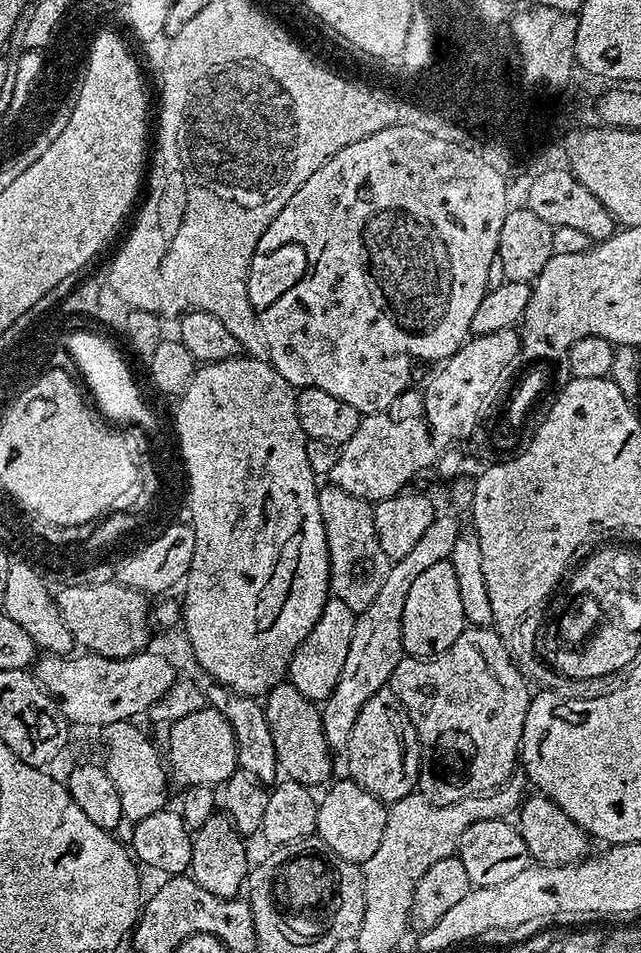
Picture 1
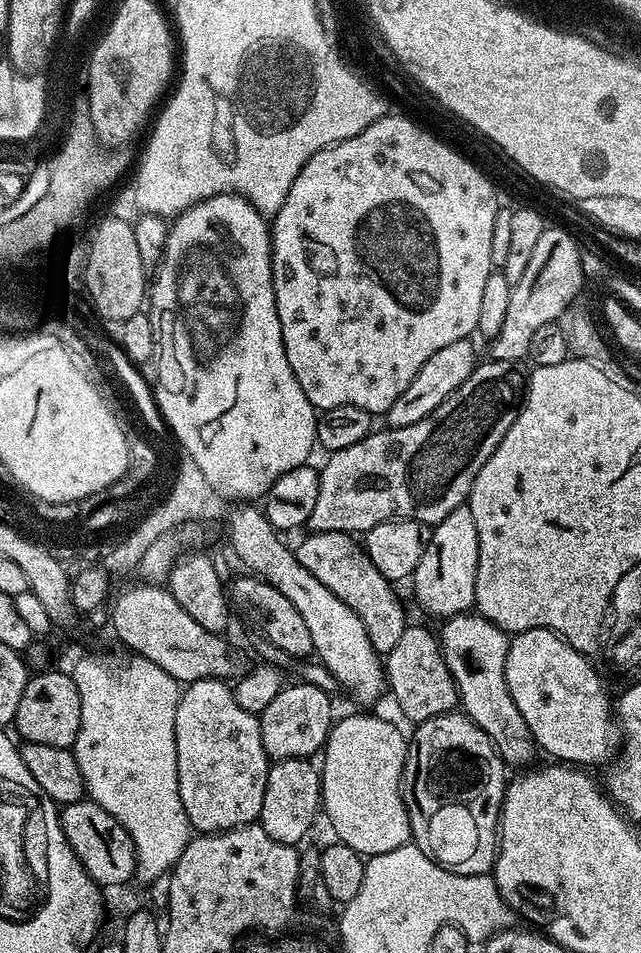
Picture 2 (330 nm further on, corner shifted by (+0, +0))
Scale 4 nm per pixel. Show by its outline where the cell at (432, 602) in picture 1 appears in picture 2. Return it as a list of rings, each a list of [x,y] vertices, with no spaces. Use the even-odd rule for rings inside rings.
[[[467,510],[451,512],[441,524],[435,525],[434,542],[426,546],[422,562],[418,562],[410,578],[412,592],[420,595],[421,606],[432,616],[465,615],[476,602],[476,569],[474,514]]]

